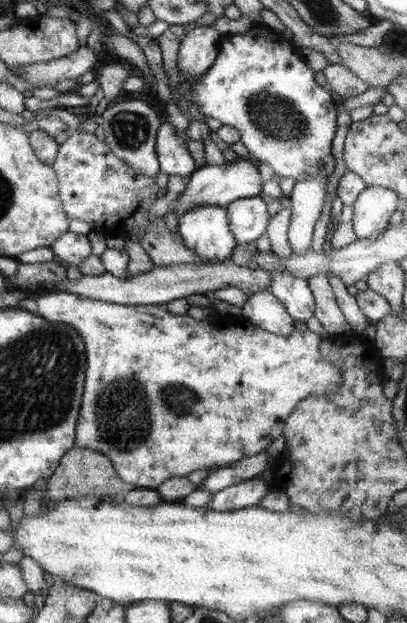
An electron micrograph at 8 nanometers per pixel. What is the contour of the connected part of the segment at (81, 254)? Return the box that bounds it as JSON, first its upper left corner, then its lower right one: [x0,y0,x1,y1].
[49,232,92,266]

